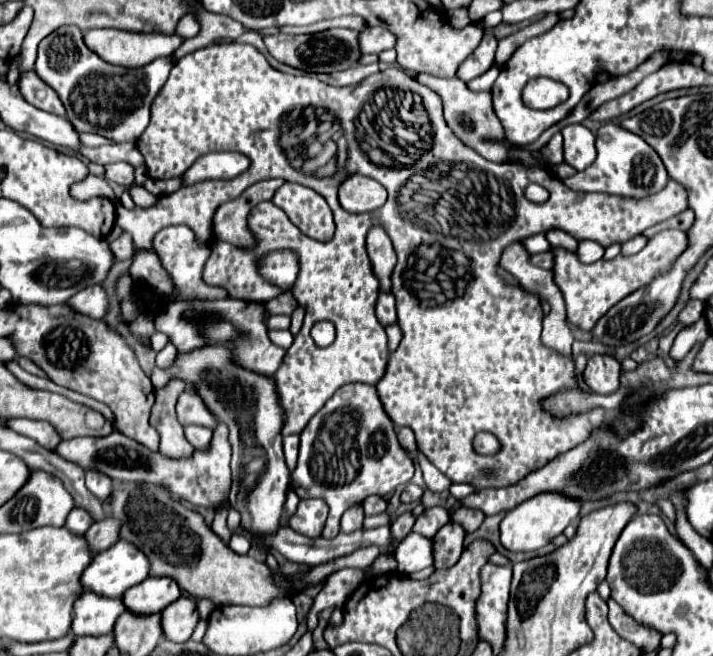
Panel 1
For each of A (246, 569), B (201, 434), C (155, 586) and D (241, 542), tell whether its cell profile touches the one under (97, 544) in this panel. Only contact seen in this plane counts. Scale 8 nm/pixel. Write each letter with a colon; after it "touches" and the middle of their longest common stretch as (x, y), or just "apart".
A: touches (116, 521)
B: apart
C: apart
D: apart

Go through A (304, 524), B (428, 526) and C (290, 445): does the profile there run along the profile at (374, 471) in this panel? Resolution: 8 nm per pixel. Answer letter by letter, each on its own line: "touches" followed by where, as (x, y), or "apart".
A: touches (328, 509)
B: apart
C: touches (297, 453)

